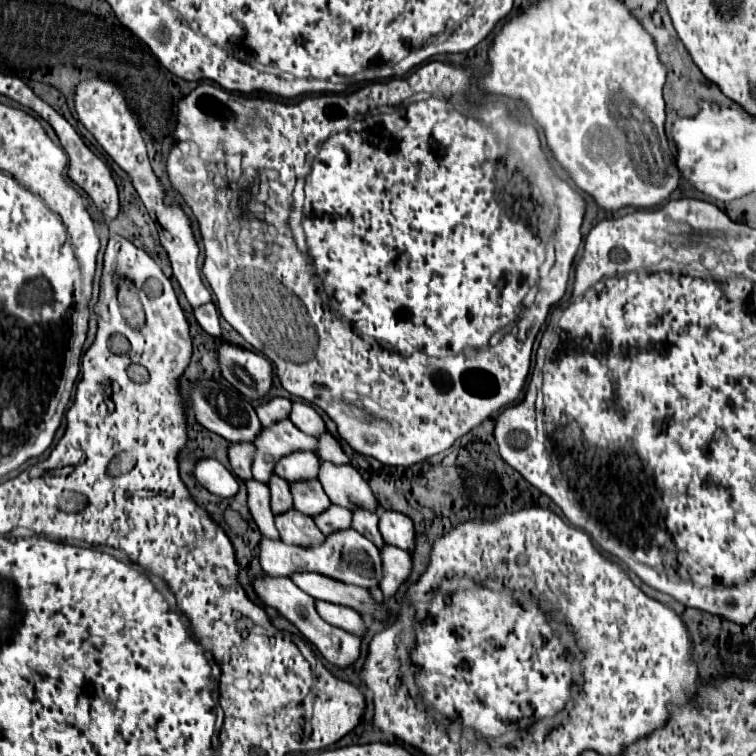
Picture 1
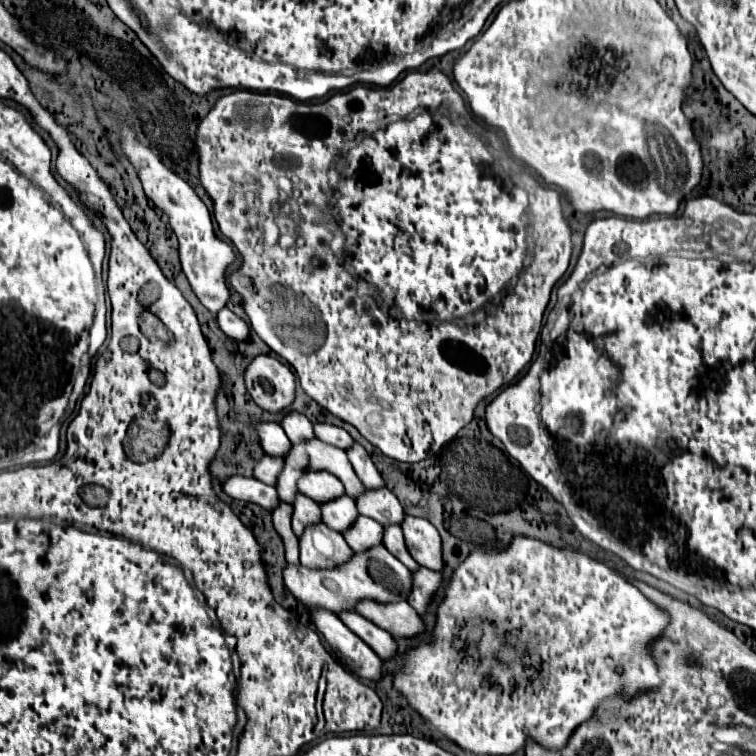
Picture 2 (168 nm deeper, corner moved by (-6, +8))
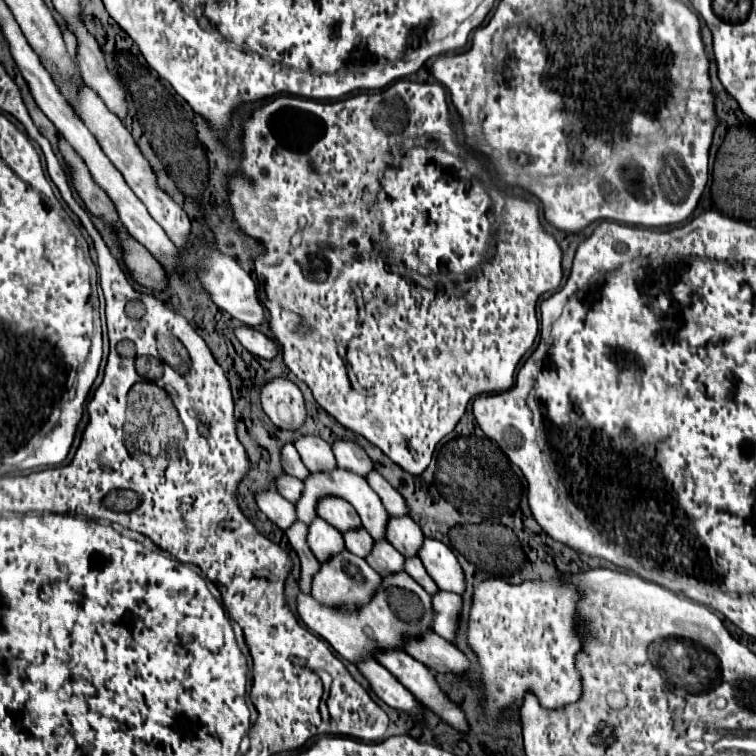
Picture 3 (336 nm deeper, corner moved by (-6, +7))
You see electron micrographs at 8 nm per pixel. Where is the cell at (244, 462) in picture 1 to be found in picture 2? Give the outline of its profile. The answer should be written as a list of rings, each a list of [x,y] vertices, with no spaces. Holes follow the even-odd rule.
[[[265,454],[265,456],[261,456],[261,460],[257,460],[255,470],[253,470],[253,476],[255,476],[257,480],[261,480],[263,484],[273,486],[275,480],[277,480],[277,476],[279,476],[279,472],[281,472],[281,468],[283,468],[281,462],[283,462],[283,458]]]

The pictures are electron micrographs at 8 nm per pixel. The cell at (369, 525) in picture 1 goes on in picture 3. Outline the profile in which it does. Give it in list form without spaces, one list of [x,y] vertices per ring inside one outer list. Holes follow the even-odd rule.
[[[411,557],[411,559],[405,559],[405,571],[429,593],[429,595],[433,595],[433,593],[437,593],[437,585],[433,585],[433,579],[425,573],[425,567],[421,565],[421,559],[419,557]]]

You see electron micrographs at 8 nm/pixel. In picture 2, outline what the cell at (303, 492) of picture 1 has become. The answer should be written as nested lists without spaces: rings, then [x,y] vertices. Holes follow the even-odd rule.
[[[339,496],[337,500],[329,500],[325,504],[319,504],[319,508],[321,508],[321,520],[337,532],[343,532],[345,528],[349,528],[359,514],[349,496]]]

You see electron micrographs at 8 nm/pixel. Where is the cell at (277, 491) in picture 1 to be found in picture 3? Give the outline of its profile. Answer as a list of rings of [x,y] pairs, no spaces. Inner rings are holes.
[[[315,517],[315,521],[309,525],[307,543],[319,561],[329,561],[329,557],[345,551],[345,541],[341,533],[321,517]]]

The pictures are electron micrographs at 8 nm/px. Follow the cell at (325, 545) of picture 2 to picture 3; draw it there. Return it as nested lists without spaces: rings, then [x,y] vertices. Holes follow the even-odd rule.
[[[345,551],[321,565],[313,579],[313,597],[325,605],[345,605],[345,609],[357,609],[357,605],[365,605],[365,601],[373,599],[373,589],[377,589],[377,585],[381,585],[381,575],[375,573],[365,559]]]

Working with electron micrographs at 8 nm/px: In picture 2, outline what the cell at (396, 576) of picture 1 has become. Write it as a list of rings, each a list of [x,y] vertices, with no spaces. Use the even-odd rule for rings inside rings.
[[[419,566],[417,570],[411,572],[413,576],[413,588],[409,590],[409,596],[407,596],[407,602],[419,612],[423,614],[425,612],[425,606],[427,602],[431,600],[433,592],[439,588],[441,584],[441,574],[439,572],[433,572],[425,566]]]

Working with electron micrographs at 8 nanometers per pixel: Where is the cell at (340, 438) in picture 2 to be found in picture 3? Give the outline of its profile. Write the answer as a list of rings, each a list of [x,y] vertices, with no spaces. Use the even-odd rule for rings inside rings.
[[[335,441],[333,443],[333,453],[335,453],[337,465],[341,469],[349,469],[351,473],[357,473],[361,477],[365,477],[365,473],[373,471],[373,461],[353,441]]]

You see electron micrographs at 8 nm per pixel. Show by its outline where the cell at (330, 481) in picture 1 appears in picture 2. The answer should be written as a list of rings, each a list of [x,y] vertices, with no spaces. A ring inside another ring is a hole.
[[[365,488],[363,494],[355,498],[355,504],[359,514],[369,516],[379,524],[401,524],[403,520],[403,508],[389,488]]]

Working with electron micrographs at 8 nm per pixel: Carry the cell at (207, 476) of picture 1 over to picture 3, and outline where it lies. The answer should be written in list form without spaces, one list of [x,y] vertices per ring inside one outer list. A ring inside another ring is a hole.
[[[267,491],[267,493],[257,493],[255,495],[259,509],[279,527],[279,529],[289,529],[295,521],[295,509],[293,503],[283,499],[277,491]]]

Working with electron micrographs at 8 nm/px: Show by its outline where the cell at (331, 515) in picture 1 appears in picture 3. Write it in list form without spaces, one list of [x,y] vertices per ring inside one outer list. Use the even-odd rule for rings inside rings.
[[[377,541],[371,555],[367,557],[367,563],[381,577],[385,577],[385,573],[401,573],[405,557],[397,549],[393,549],[393,545],[389,545],[389,541]]]

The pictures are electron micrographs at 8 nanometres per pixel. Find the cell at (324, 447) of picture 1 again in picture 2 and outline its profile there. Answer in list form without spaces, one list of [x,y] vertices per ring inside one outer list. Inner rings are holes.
[[[359,442],[351,444],[351,448],[347,448],[347,458],[349,458],[349,462],[351,462],[355,474],[359,476],[359,480],[361,480],[367,488],[379,488],[379,486],[385,486],[381,474],[377,472],[375,464],[371,462],[369,454],[365,452],[365,448],[363,448]]]

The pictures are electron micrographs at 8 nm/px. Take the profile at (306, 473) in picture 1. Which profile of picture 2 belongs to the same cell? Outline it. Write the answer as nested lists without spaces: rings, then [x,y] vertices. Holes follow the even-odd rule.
[[[325,470],[303,472],[297,486],[305,496],[309,496],[311,500],[315,500],[319,504],[345,494],[345,488],[343,488],[341,480],[337,480],[337,476],[333,476],[331,472],[325,472]]]

